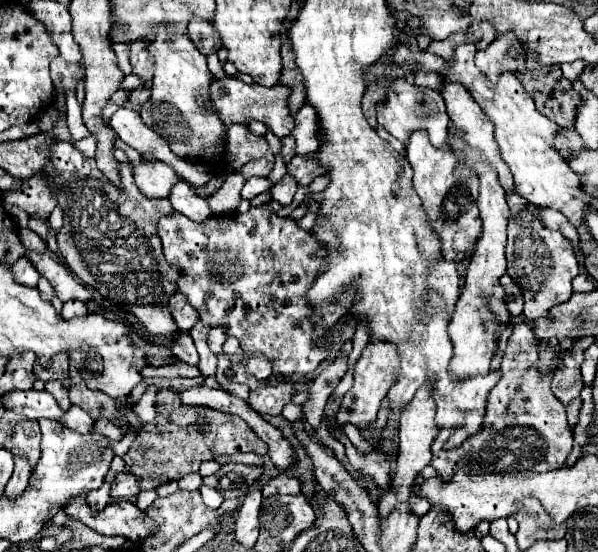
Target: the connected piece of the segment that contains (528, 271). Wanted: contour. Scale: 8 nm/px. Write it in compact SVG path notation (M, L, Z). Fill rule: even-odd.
M526 208L518 218L510 218L508 224L508 274L522 290L524 314L528 318L544 316L544 304L554 304L554 300L568 300L572 296L572 278L580 272L572 244L560 232L544 228L536 218L538 210L540 208L530 212L530 208Z

